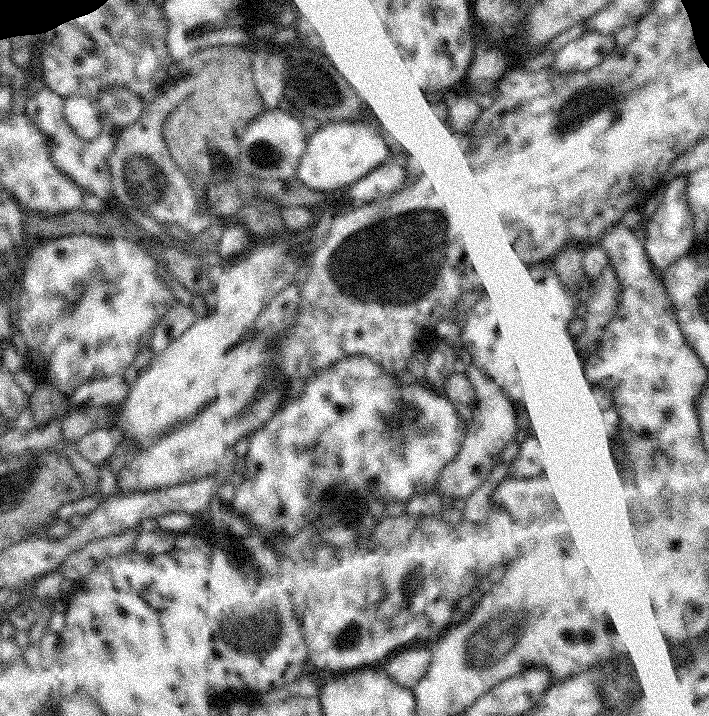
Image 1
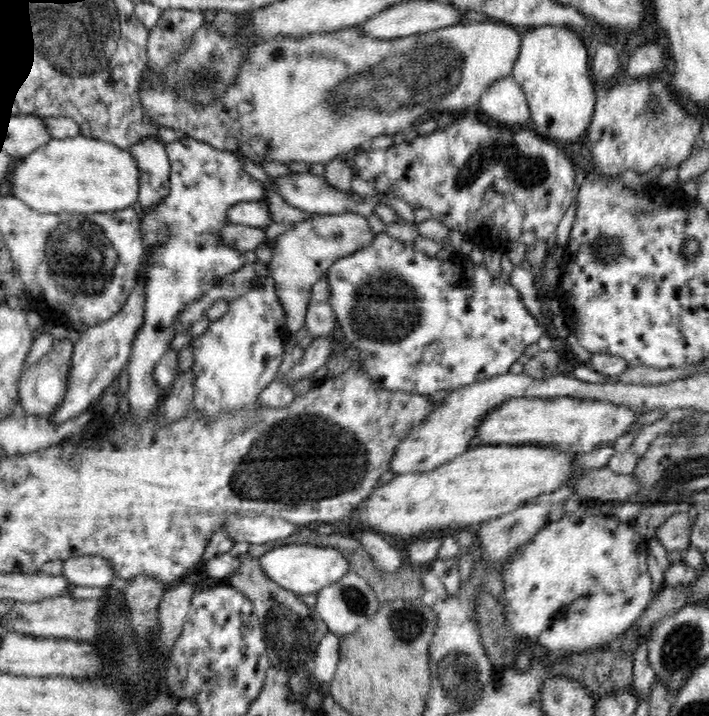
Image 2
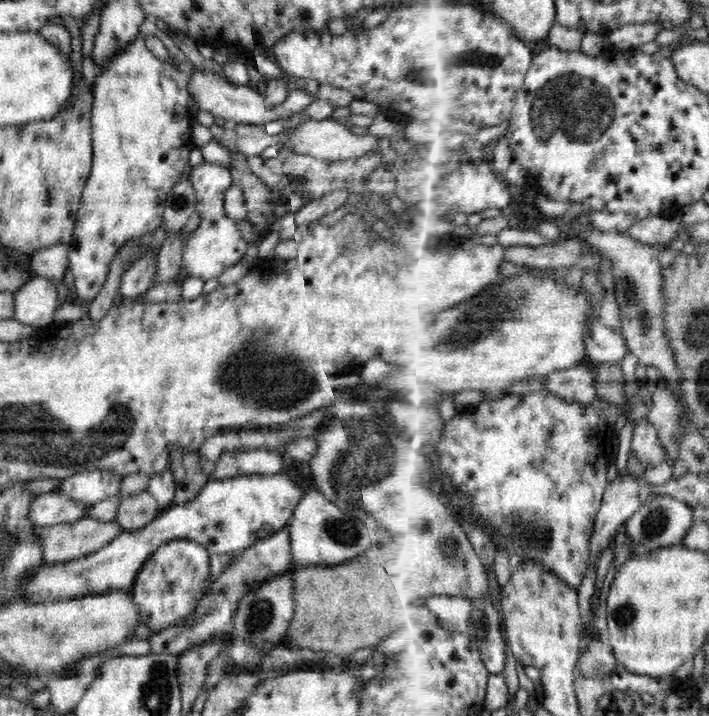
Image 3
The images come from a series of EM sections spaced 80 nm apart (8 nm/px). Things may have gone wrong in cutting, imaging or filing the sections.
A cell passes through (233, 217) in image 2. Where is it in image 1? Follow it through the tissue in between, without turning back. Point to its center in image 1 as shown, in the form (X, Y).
(536, 455)

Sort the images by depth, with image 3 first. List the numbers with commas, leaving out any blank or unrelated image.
3, 1, 2

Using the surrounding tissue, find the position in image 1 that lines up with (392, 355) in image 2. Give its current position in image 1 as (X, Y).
(370, 385)

